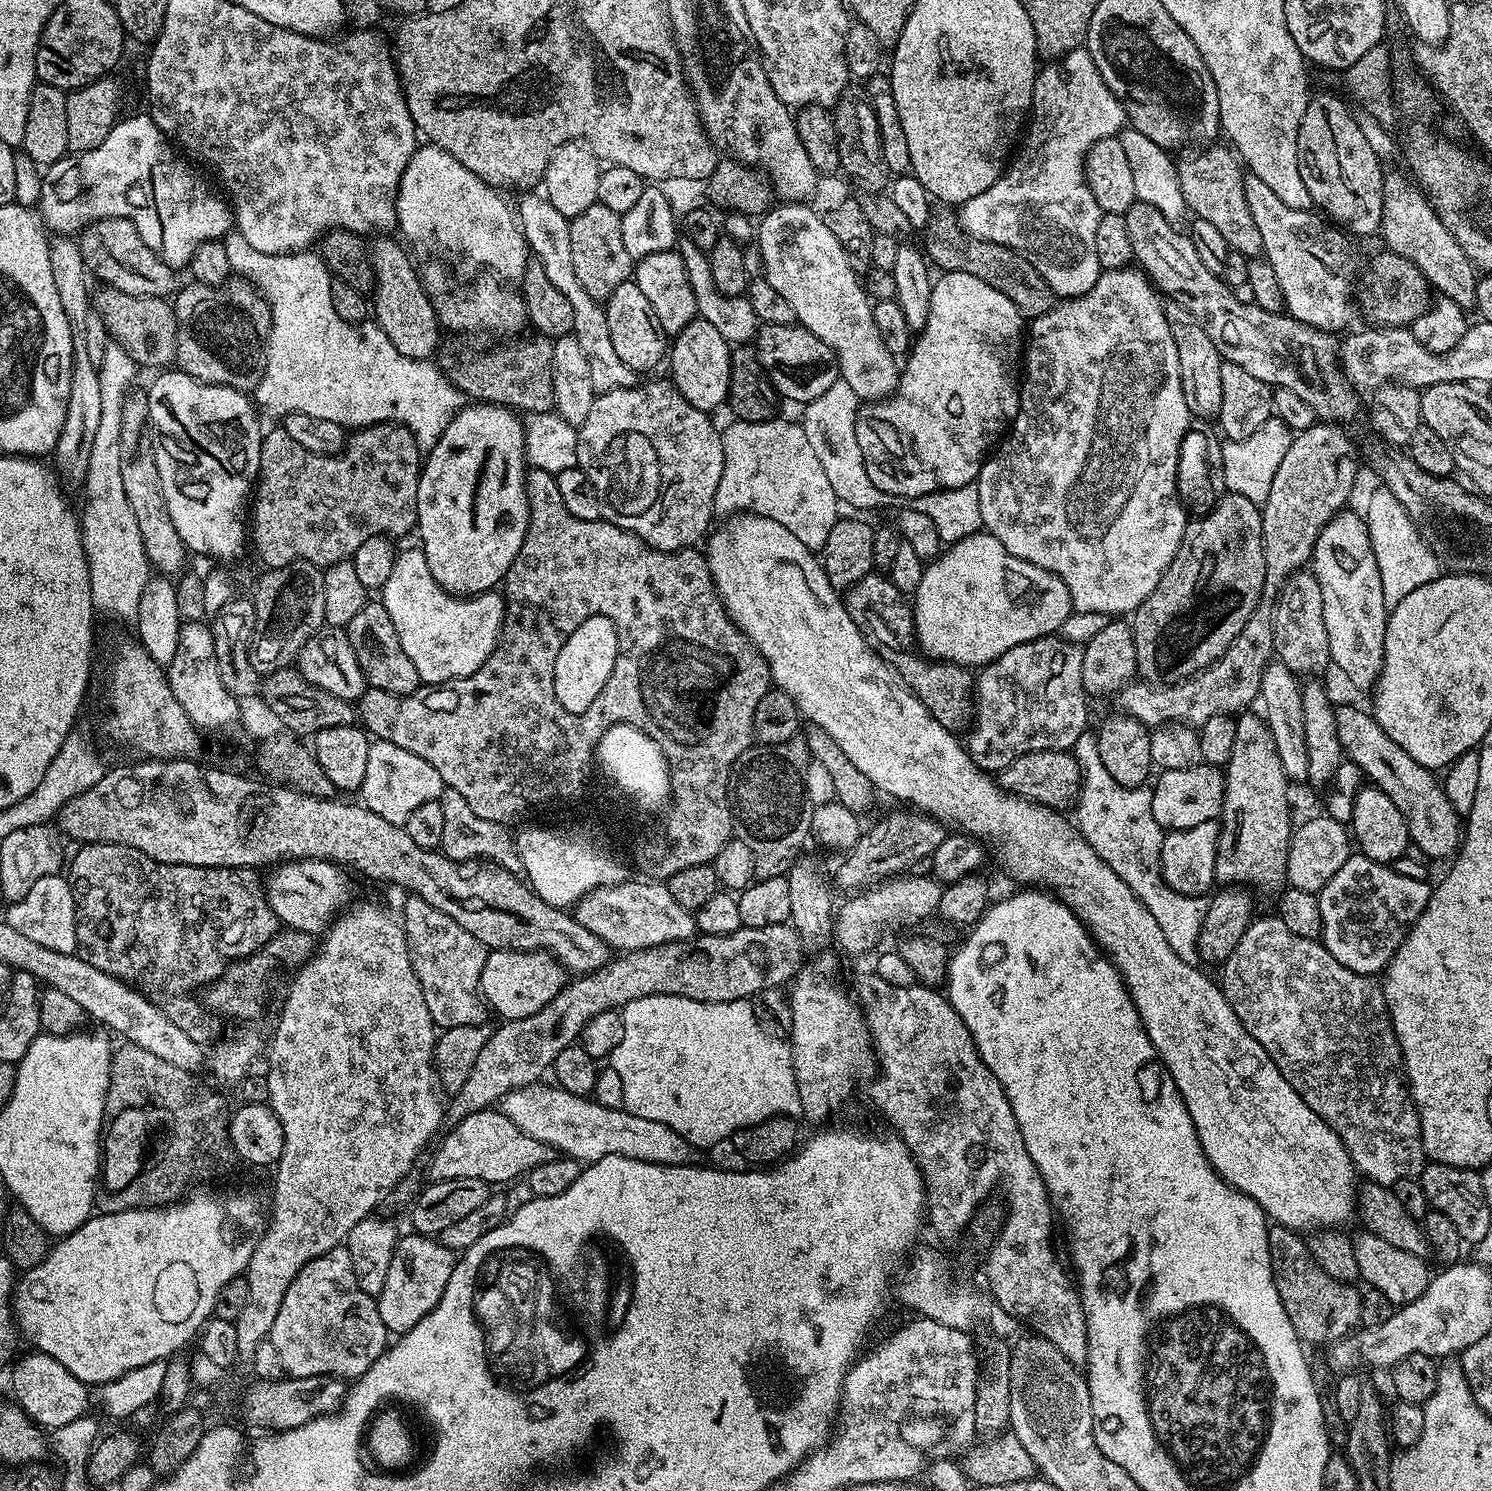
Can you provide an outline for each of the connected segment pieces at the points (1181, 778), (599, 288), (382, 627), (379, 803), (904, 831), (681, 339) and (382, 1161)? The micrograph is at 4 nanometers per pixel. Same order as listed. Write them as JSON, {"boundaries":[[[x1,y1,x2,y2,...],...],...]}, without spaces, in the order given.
{"boundaries":[[[1201,762,1188,769,1161,771,1159,775,1152,788,1152,809,1154,822,1160,828,1177,832,1220,816,1224,805,1224,773,1219,767]],[[599,202,584,209,577,217,570,220,570,251,574,261,574,271,578,273,578,282,582,282,582,287,590,298,606,302,622,282,633,279,634,276,634,258,626,250,626,245,622,242,622,222,621,213,610,210,602,206]],[[368,602,362,606,346,631,350,646,354,646,354,658,358,658,358,666,371,687,395,696,405,696,421,687,418,670,414,670,414,662,406,658,406,650,402,650,402,642,398,642,398,630,394,630,394,622,390,622,390,614,386,614,383,602]],[[373,739,370,743,370,754,366,757,366,778,362,778,362,786,358,793,364,807,378,818,386,818,386,822,403,825,410,813,422,802,439,800,445,786,442,774,426,762,426,758,418,758,418,754,410,754,410,750,402,750,402,746,394,746,394,742]],[[904,811,908,812,892,812,889,816,882,817,873,828,865,827,861,831,857,844,846,852,843,857,845,860,841,862,840,869,836,872,836,880,842,887,852,888,848,890,860,890,873,882,880,882,895,874,905,873,912,868,914,862,918,862,920,858,925,858,927,855,932,855,934,850,938,848,939,843,944,840,946,835,945,825,931,816,924,815,921,811]],[[699,318,691,320,670,344,671,383,682,394,682,398,690,402,690,406,709,414,715,413,715,408,728,399,731,357,732,348,728,340,718,334,717,328]],[[368,900,362,901,361,904,354,905,353,908,351,908,351,906,345,907,343,911,333,919,332,923,328,925,326,931,323,933,322,939,319,941,315,953,309,956,303,964,299,965,297,972,300,973,293,978,292,985,289,986,288,993,284,996,284,1005,281,1006,280,1017,276,1020,276,1033,273,1034,272,1045,268,1048,268,1068,266,1068,266,1075,269,1082,269,1098,267,1103,270,1105,272,1113,276,1115,278,1122,282,1126,284,1145,282,1146,282,1154,274,1165,274,1171,276,1171,276,1185,272,1188,272,1208,270,1204,270,1215,267,1217,266,1227,260,1237,260,1240,256,1243,256,1249,248,1263,246,1279,249,1284,249,1302,248,1305,243,1308,242,1314,238,1315,235,1322,236,1333,238,1334,238,1353,244,1358,250,1358,254,1354,254,1350,258,1350,260,1343,268,1339,270,1330,274,1326,274,1318,278,1318,278,1309,282,1306,282,1298,286,1296,286,1290,290,1288,290,1282,296,1277,298,1270,302,1270,302,1266,306,1266,306,1262,310,1262,314,1258,318,1258,330,1250,341,1247,341,1245,347,1241,350,1230,354,1230,354,1226,358,1226,358,1222,362,1222,367,1216,373,1215,373,1213,379,1209,376,1207,378,1207,379,1204,387,1198,387,1196,391,1197,393,1195,394,1189,405,1180,409,1173,411,1173,408,1171,415,1166,416,1159,418,1159,424,1152,424,1147,426,1147,432,1139,434,1139,433,1141,437,1139,438,1133,441,1131,440,1123,445,1123,446,1120,446,1104,445,1101,440,1101,440,1096,442,1097,442,1089,436,1078,436,1066,434,1063,438,1029,436,1025,432,1023,430,1010,426,1010,426,998,422,998,422,986,418,982,418,974,414,974,414,966,410,962,410,954,408,953,408,943,404,937,404,930,401,921,397,919,397,917,395,920,395,918,392,917,386,909,379,908,378,905,371,904]]]}

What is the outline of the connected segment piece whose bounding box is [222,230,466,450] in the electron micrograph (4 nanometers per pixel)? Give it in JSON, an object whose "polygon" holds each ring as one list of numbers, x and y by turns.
{"polygon":[[235,230,229,231,228,235,223,237,222,243,226,250,226,259,229,260,233,273,237,277,251,281,255,288,259,288,260,293,266,297,270,306,272,329,268,335,266,366,258,386,254,389,255,403,261,409,264,407,266,411,273,412,277,418,283,418,295,412,298,414,310,414,310,418,327,418,329,422,338,422,345,430,369,428,375,424,400,424,403,428,409,428,412,431,416,444,421,450,432,448,438,442,438,438,442,438,442,430,446,430,446,426,450,426,450,422,458,415,460,409,465,407,465,394,447,379,431,359,415,360,400,354,377,323,347,324,345,320,338,318,338,314,334,314,334,305,330,302,330,286,334,277,328,271,328,267,325,266,323,258,312,250,283,252,282,254,262,254,262,250,254,250,254,246,250,246,250,242,246,242,246,238,242,238,242,234]]}

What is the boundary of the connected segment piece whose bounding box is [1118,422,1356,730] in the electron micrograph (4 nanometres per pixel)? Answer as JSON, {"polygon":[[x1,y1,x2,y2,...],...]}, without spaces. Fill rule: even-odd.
{"polygon":[[1315,422,1308,429,1297,431,1290,442,1290,450,1286,450,1274,473,1270,494,1260,508,1268,577,1258,606,1254,614,1250,614,1246,626,1242,626,1238,638,1234,638,1232,645,1209,668,1201,668,1195,676,1177,684,1157,686,1152,682,1133,682,1121,688,1118,693,1121,713,1133,716,1152,730,1167,723,1201,726,1215,715,1239,713,1259,697,1263,672,1273,661,1276,651,1274,606,1282,587,1276,576,1287,578,1311,561,1320,529,1347,505,1344,503,1356,484,1356,448,1347,430,1339,428,1344,426,1336,424]]}

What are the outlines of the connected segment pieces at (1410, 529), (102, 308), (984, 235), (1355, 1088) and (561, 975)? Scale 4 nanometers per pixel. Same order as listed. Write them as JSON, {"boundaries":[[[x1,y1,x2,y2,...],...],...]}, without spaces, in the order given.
{"boundaries":[[[1377,486,1368,500,1368,512,1363,513,1364,523,1368,526,1370,546,1374,546,1374,558,1378,558,1378,574,1382,580,1384,605,1391,610,1426,582,1441,575,1442,565,1432,553,1431,546,1424,540,1416,523,1406,514,1402,502,1389,488]],[[107,286,97,287,94,292,94,312,100,316,102,322,105,324,105,330,108,332,109,337,115,343,122,346,122,350,126,350,126,354,130,354,130,358,136,360,137,365,143,366,144,364,148,368,160,368,163,364,171,365,176,359,176,310,175,307,167,299,158,296,135,296,134,294,124,294,119,292,117,288,110,288]],[[1087,47,1075,48,1045,64,1048,65,1045,68,1043,65,1036,73,1030,119,1019,145,1020,153,1018,148,1004,175,990,186,990,190,982,190,978,198,970,198,959,205,958,219,961,228,974,239,1004,244,1027,256,1057,297,1071,298,1084,296,1086,290,1098,282,1102,271,1098,249,1094,246,1102,213,1087,183,1084,163,1094,142,1124,131,1126,113,1124,103,1112,93,1106,82,1102,82,1102,74,1098,74,1098,66,1094,66,1094,58,1090,58]],[[1276,914,1264,916,1261,920,1253,919,1242,934,1238,946,1225,958,1220,969,1220,989,1224,991,1242,1026,1246,1026,1262,1050,1270,1054,1274,1066,1278,1066,1286,1082,1298,1090,1306,1106,1310,1106,1310,1110,1321,1116,1336,1131,1338,1138,1342,1138,1357,1169,1363,1175,1365,1172,1368,1175,1365,1177,1371,1183,1385,1186,1419,1177,1426,1157,1420,1137,1420,1116,1404,1075,1404,1056,1400,1053,1400,1044,1396,1038,1390,1038,1390,1031,1388,1044,1374,1046,1374,1050,1352,1050,1348,1044,1344,1046,1344,1042,1338,1042,1336,1038,1336,1028,1346,1028,1346,1018,1350,1016,1364,1022,1380,1018,1382,1010,1388,1010,1384,993,1378,993,1371,981,1362,980,1362,974,1342,966,1333,954,1327,952,1319,939,1291,933]],[[489,951,486,962,482,966,478,991,487,1007,492,1008,504,1020,517,1020,518,1018,530,1018,530,1014,538,1014,550,998,554,998,561,992,566,983,566,969,555,956,548,952,502,952]]]}

